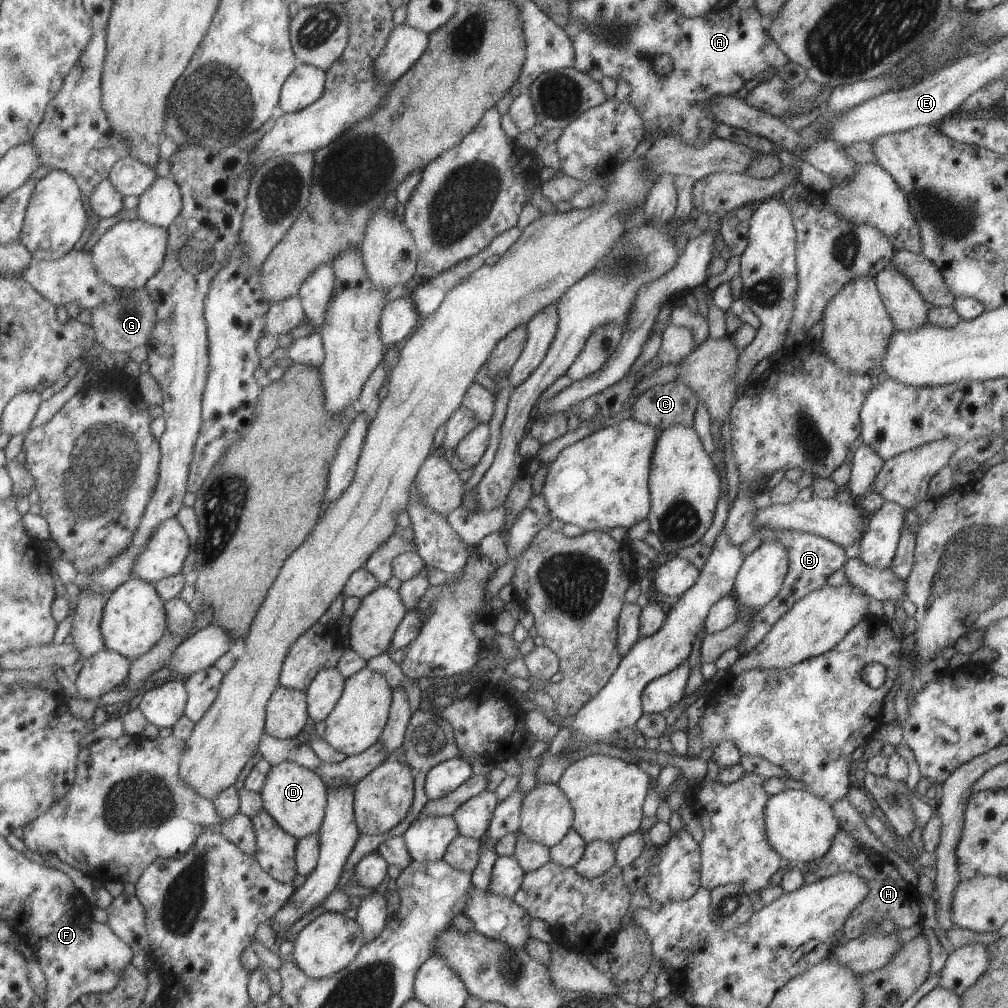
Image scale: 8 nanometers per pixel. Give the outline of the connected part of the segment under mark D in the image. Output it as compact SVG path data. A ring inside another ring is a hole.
M283 761L269 769L259 794L262 807L281 830L293 838L302 839L317 833L321 826L327 800L326 789L320 776L314 772L291 761Z

